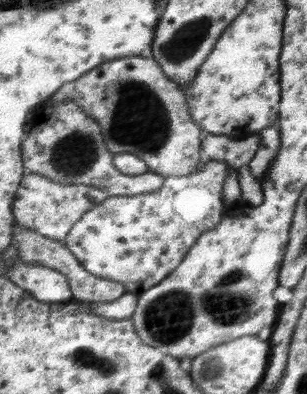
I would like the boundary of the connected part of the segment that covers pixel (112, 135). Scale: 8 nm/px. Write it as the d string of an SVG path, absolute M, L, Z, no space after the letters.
M133 55L104 62L96 69L89 70L83 77L77 78L77 81L68 82L68 84L61 86L57 93L45 98L45 101L41 102L41 106L37 106L33 112L37 115L40 110L47 108L47 105L55 105L55 103L61 103L67 99L79 103L85 113L100 123L104 141L107 143L108 150L112 151L113 156L122 153L136 155L137 158L143 159L147 163L148 171L164 177L193 175L200 170L202 162L205 162L202 161L201 156L203 153L202 129L199 123L193 122L188 98L179 84L165 75L160 63L153 57Z

